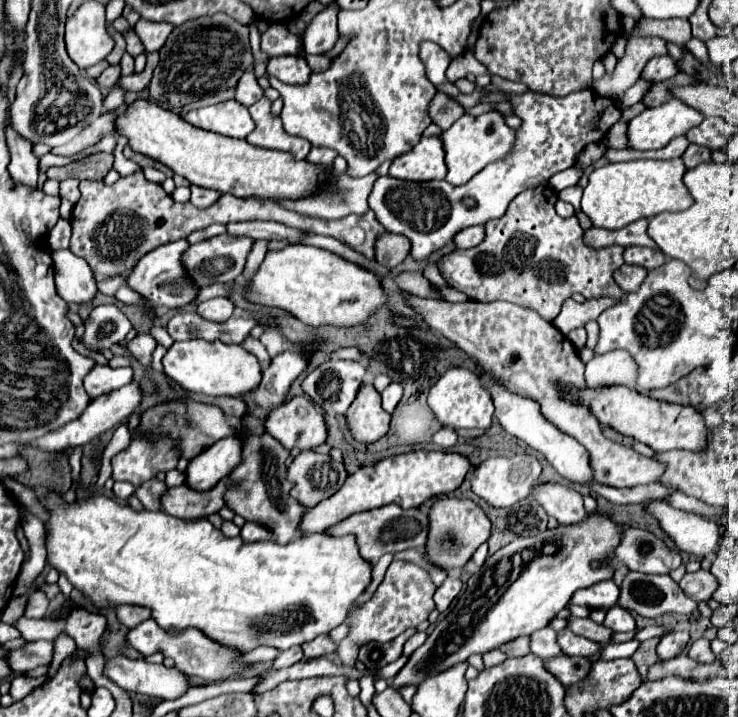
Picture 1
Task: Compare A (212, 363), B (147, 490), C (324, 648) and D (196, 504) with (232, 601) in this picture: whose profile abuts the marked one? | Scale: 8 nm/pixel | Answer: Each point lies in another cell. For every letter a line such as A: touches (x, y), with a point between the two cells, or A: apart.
A: apart
B: touches (151, 510)
C: touches (314, 638)
D: touches (181, 518)

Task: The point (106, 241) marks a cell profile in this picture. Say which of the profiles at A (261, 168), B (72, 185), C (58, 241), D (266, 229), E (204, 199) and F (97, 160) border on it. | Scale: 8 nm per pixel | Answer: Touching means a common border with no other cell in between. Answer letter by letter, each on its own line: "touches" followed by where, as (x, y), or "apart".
A: touches (250, 197)
B: touches (79, 193)
C: touches (71, 234)
D: touches (268, 220)
E: touches (204, 207)
F: touches (91, 179)

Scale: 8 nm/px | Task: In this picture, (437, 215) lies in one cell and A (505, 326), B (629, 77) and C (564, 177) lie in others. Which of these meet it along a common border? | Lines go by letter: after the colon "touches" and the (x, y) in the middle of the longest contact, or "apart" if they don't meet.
A: apart
B: touches (603, 96)
C: touches (558, 172)

